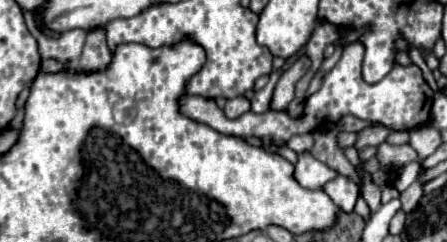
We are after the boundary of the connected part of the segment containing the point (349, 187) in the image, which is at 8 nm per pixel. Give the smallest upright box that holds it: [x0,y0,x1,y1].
[323,175,359,213]

